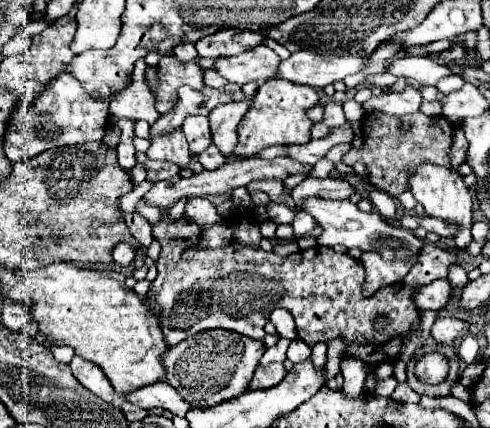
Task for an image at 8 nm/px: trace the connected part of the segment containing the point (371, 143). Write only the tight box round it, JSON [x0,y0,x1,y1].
[342,111,454,197]

